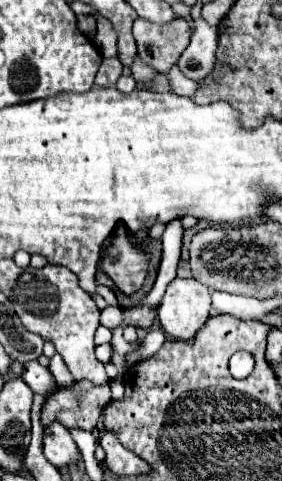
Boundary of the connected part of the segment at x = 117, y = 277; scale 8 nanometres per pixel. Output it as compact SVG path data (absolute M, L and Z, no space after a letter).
M118 230L112 236L112 242L106 252L102 252L100 260L102 272L110 276L116 288L124 294L134 294L140 290L148 272L148 264L150 256L138 250L124 230Z

